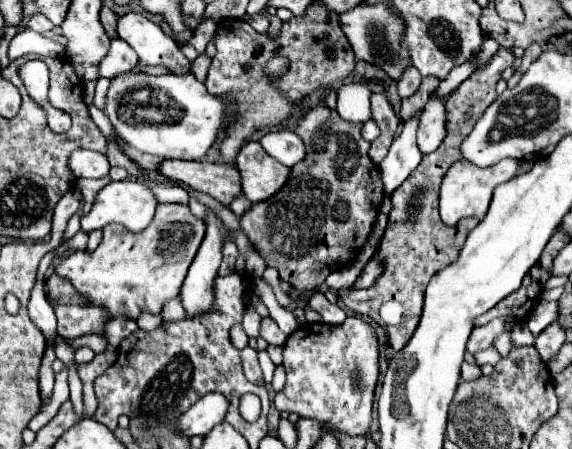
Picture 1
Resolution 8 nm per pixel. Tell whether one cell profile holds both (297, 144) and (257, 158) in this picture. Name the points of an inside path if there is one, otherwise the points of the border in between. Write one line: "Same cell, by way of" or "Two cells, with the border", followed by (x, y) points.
Two cells, with the border (258, 139), (261, 147), (273, 159), (290, 168)

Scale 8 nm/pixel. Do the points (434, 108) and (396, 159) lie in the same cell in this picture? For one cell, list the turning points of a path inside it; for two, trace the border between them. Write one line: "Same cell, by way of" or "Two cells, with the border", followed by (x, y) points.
Two cells, with the border (422, 110), (422, 115), (416, 132), (416, 142), (419, 146), (419, 151), (421, 151), (421, 153), (423, 154)

